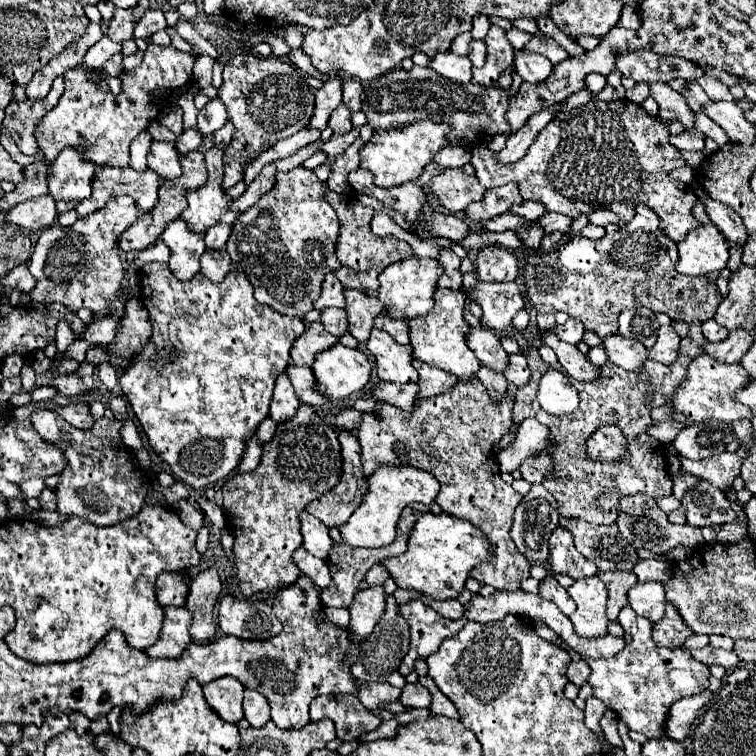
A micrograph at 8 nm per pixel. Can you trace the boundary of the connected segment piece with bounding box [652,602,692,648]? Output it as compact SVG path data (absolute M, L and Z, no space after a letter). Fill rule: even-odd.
M668 602L664 618L654 624L652 638L656 640L656 644L668 646L668 648L678 648L684 644L684 640L690 634L692 634L692 630L688 630L688 626L686 626L684 618L680 616L680 612L676 610L676 606L672 602Z

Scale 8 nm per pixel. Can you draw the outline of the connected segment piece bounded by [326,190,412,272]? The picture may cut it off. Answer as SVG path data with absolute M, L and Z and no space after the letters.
M326 190L326 202L336 210L338 220L340 220L340 234L338 234L338 242L336 242L336 256L342 262L342 266L354 270L354 272L368 272L368 270L376 270L382 272L388 264L394 264L398 260L410 258L412 256L412 248L410 244L394 238L394 236L376 236L370 230L370 220L374 210L362 206L356 196L352 194L338 194L332 190Z

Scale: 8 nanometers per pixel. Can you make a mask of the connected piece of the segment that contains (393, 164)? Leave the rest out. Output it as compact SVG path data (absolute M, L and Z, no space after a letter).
M420 120L402 128L374 130L372 138L360 148L360 168L370 170L380 188L400 186L404 182L422 176L422 170L432 162L432 158L448 146L448 132L452 128L446 122Z

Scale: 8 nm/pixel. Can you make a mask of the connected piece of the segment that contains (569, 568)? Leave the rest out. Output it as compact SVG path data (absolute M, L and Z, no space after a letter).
M556 528L550 536L550 552L552 560L548 556L548 566L552 566L552 572L556 574L568 574L572 580L596 576L598 566L586 560L574 546L574 538L566 528Z

